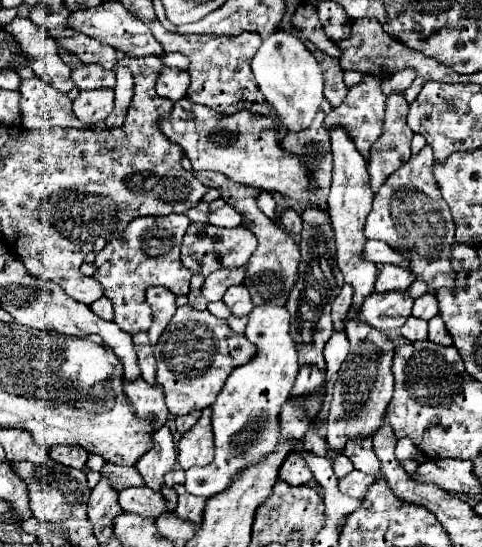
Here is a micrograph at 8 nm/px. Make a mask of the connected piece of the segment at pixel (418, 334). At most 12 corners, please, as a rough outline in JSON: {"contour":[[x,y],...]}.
{"contour":[[409,318],[401,336],[409,342],[427,340],[427,322]]}

